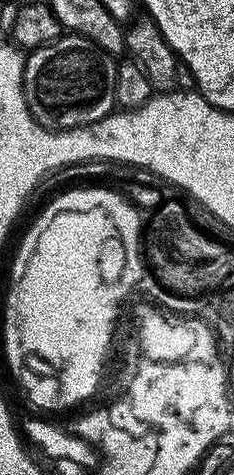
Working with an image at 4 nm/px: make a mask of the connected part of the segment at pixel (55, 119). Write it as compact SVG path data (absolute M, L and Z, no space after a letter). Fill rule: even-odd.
M60 35L55 41L50 41L47 45L42 45L39 49L32 49L26 54L27 62L21 65L23 71L23 94L25 95L25 103L29 107L29 111L35 115L36 121L46 129L65 130L80 125L91 125L95 121L100 121L108 113L116 108L115 104L115 70L117 68L116 62L112 60L102 49L90 41L88 38L76 35Z

